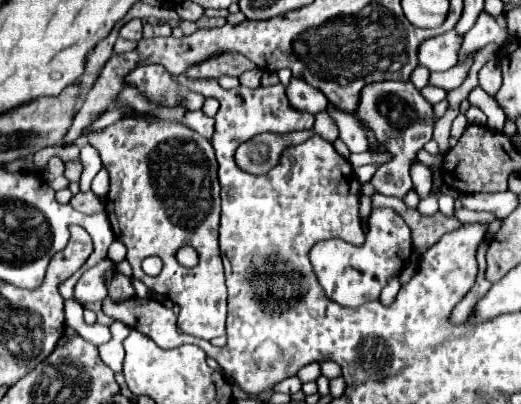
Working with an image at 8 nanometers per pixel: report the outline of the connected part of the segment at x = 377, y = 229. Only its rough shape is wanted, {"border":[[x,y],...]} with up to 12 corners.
{"border":[[375,208],[363,246],[323,240],[309,258],[325,294],[379,300],[411,252],[411,230]]}

